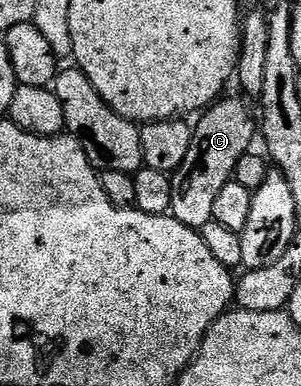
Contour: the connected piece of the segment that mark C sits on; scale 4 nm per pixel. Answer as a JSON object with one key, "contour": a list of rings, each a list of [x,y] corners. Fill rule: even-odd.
{"contour":[[[222,97],[213,103],[196,119],[193,126],[191,149],[188,150],[183,164],[171,175],[171,208],[169,214],[179,224],[187,224],[187,228],[200,232],[203,224],[213,221],[215,200],[219,191],[226,184],[234,181],[233,173],[243,155],[250,153],[253,137],[259,134],[259,122],[253,110],[244,97]]]}

